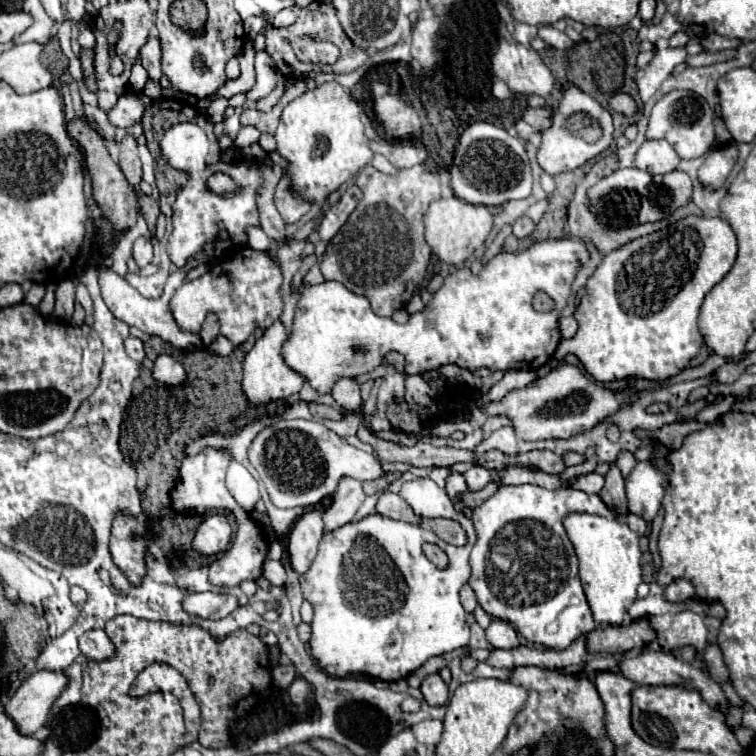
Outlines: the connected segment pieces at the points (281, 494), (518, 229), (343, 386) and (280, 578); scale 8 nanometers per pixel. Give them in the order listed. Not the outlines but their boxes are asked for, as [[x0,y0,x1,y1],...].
[[248,420,386,508],[514,216,536,238],[332,378,362,412],[264,560,286,588]]

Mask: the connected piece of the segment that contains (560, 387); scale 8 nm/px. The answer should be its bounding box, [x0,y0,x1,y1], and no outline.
[484,364,636,442]

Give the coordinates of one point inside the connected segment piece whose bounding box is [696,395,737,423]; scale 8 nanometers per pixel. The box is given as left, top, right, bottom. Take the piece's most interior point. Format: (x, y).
(711, 412)

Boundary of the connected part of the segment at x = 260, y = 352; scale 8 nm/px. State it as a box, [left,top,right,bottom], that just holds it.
[244,320,304,406]

